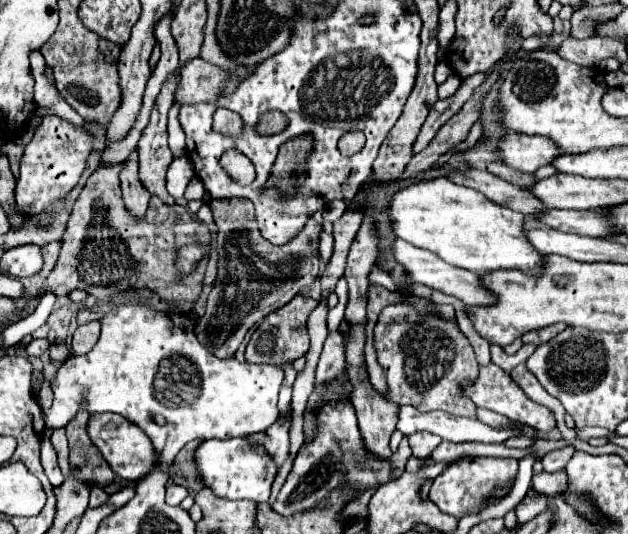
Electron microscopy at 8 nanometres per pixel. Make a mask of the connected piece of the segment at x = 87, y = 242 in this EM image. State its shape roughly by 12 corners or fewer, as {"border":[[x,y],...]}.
{"border":[[97,166],[39,294],[157,292],[189,312],[203,264],[175,252],[211,242],[183,206],[127,212],[117,166]]}

